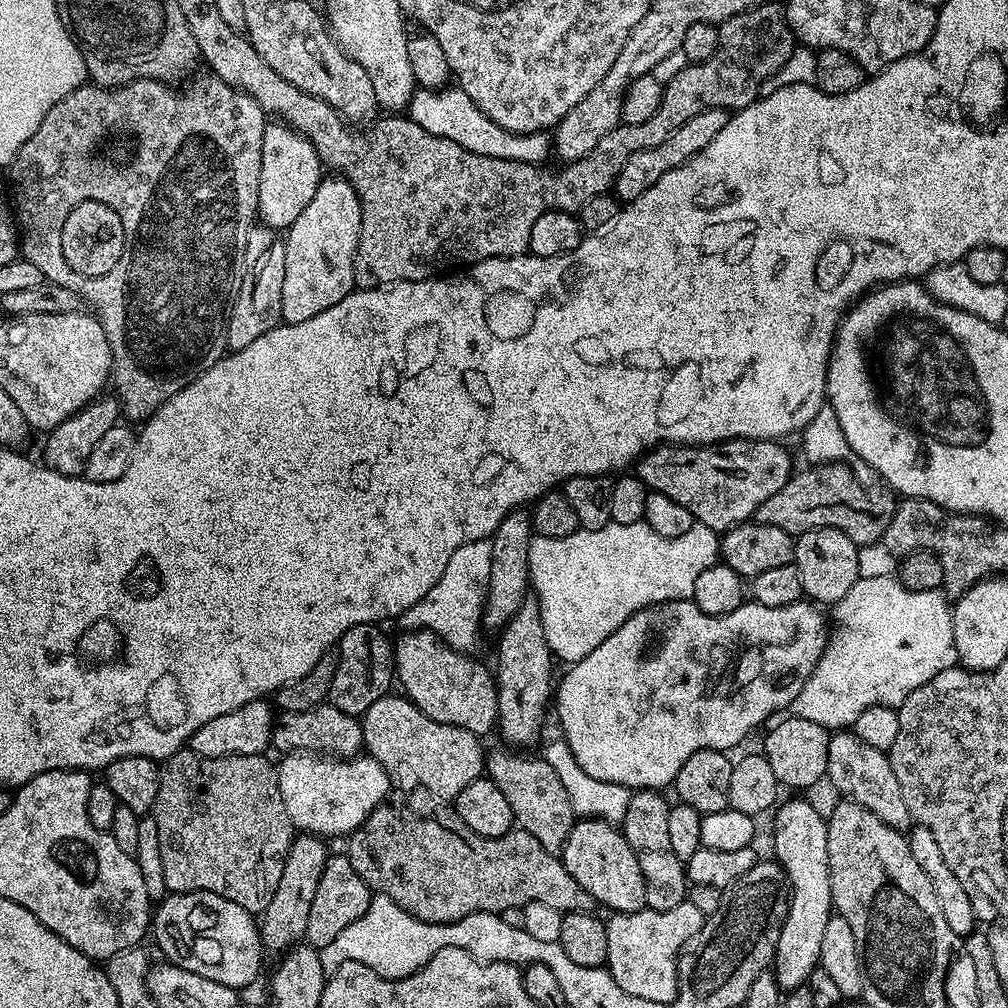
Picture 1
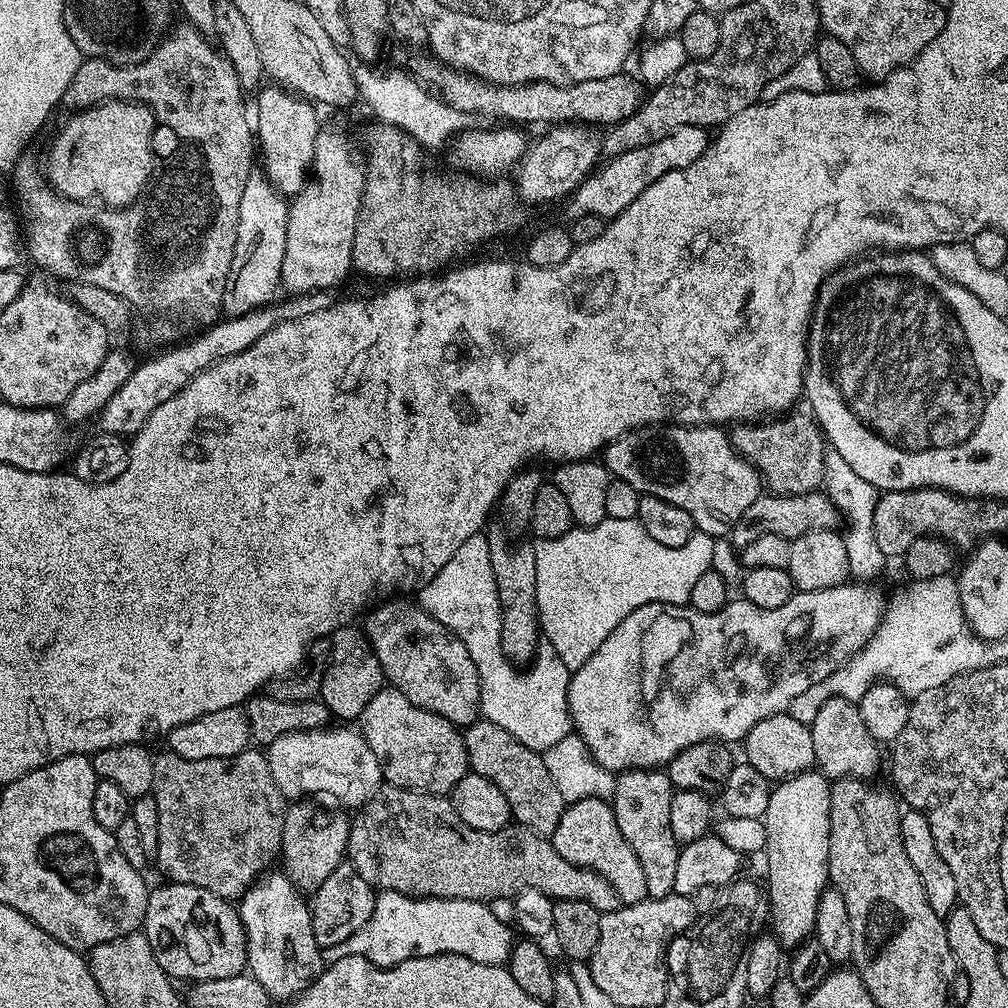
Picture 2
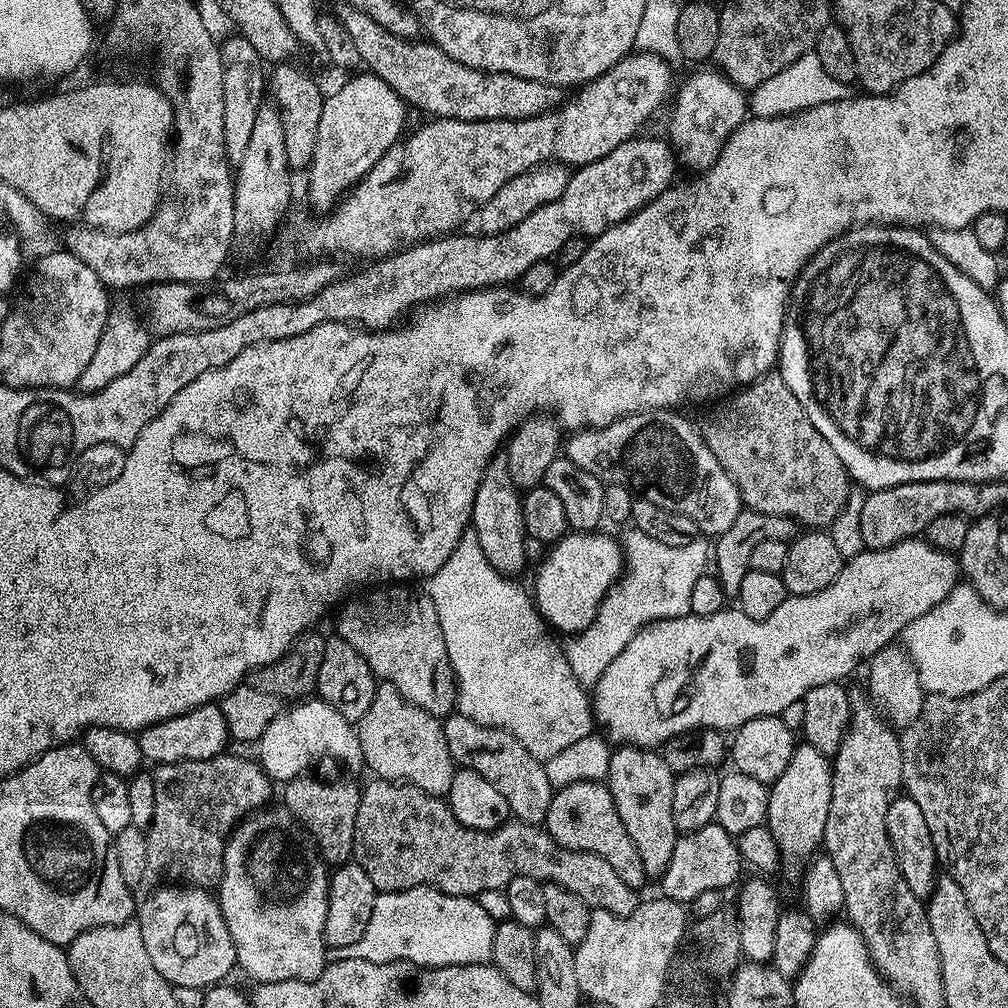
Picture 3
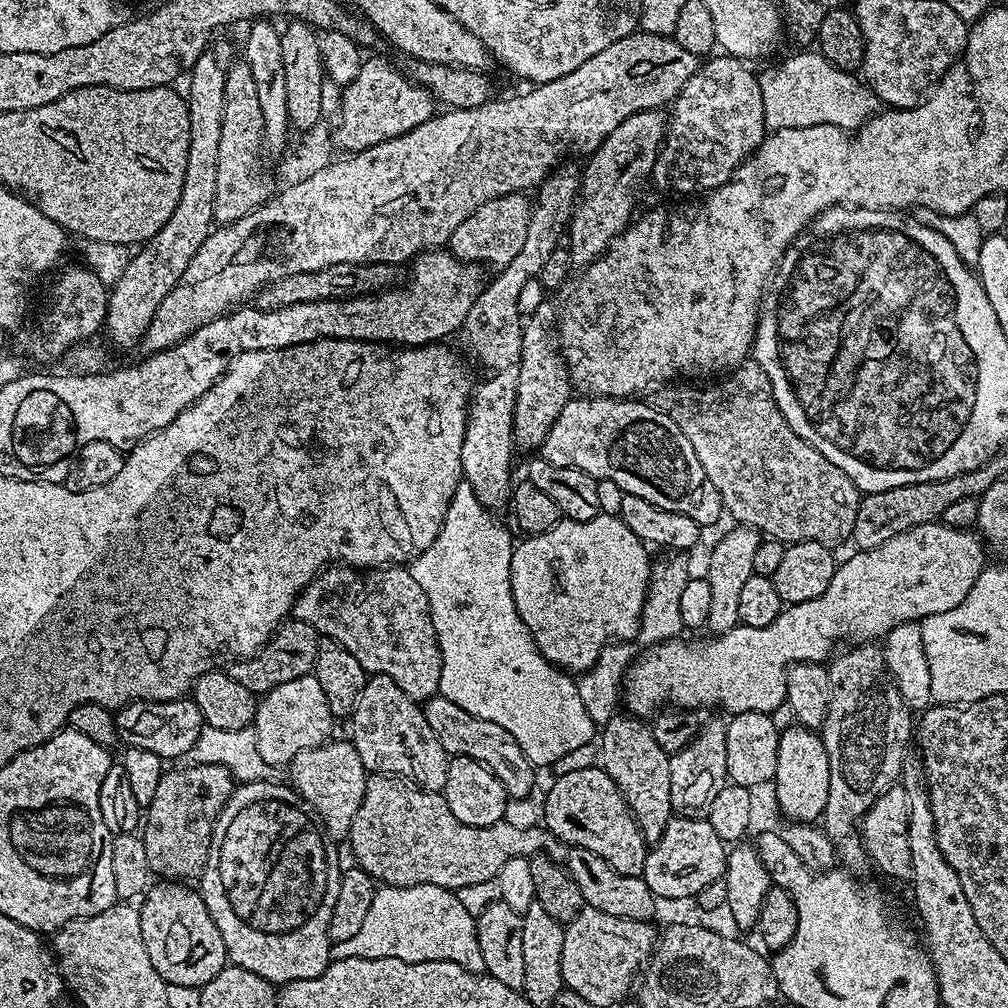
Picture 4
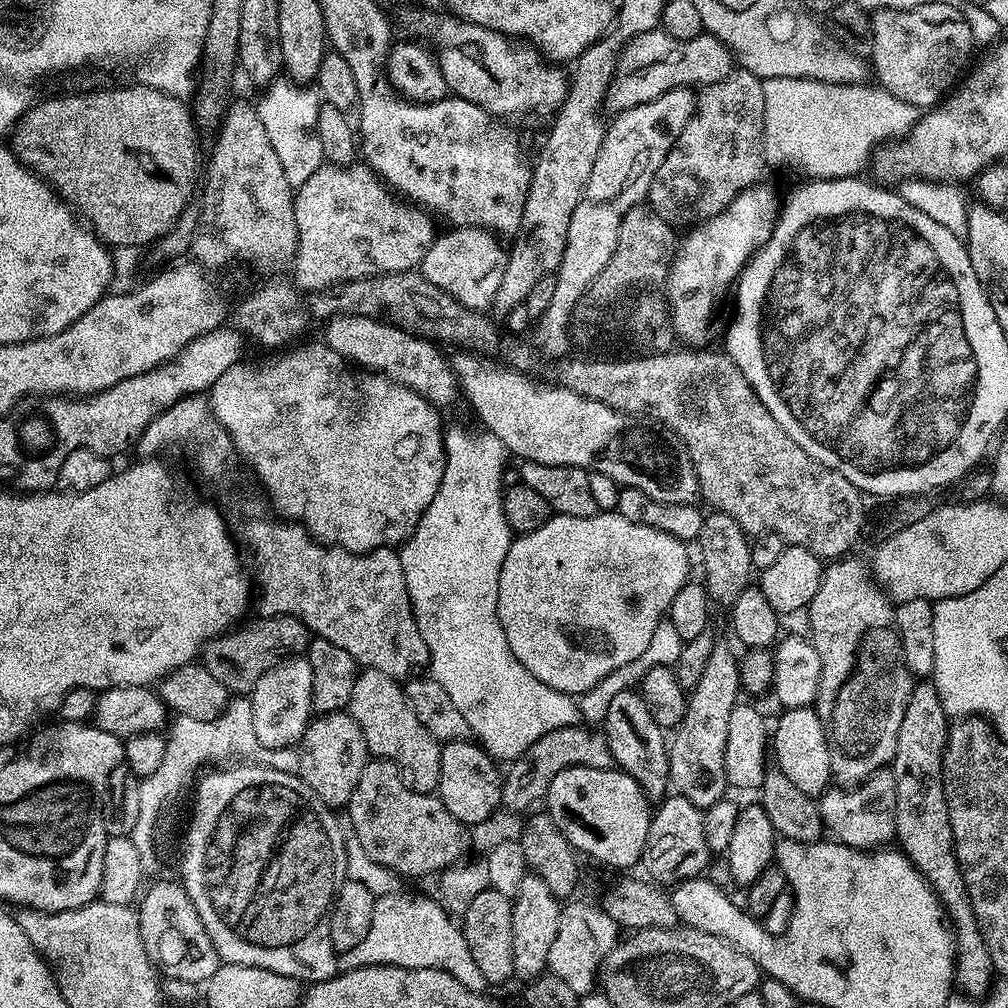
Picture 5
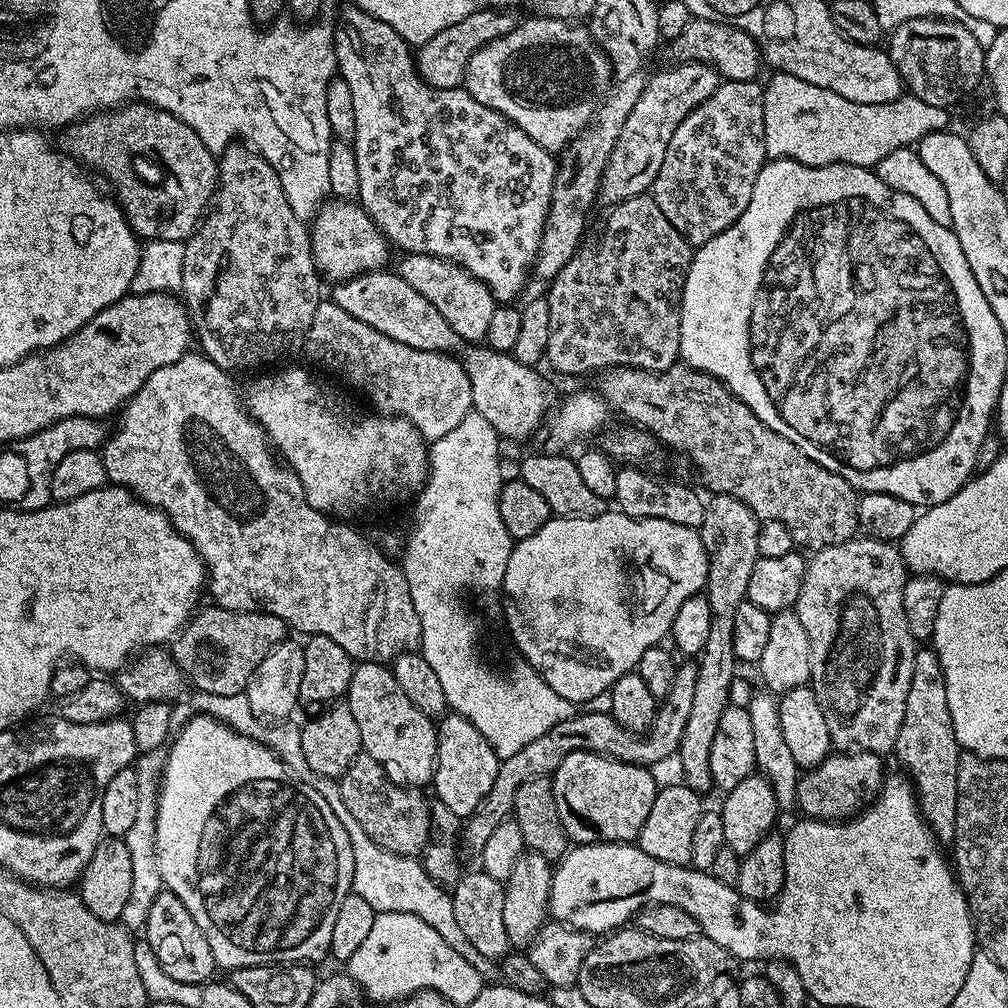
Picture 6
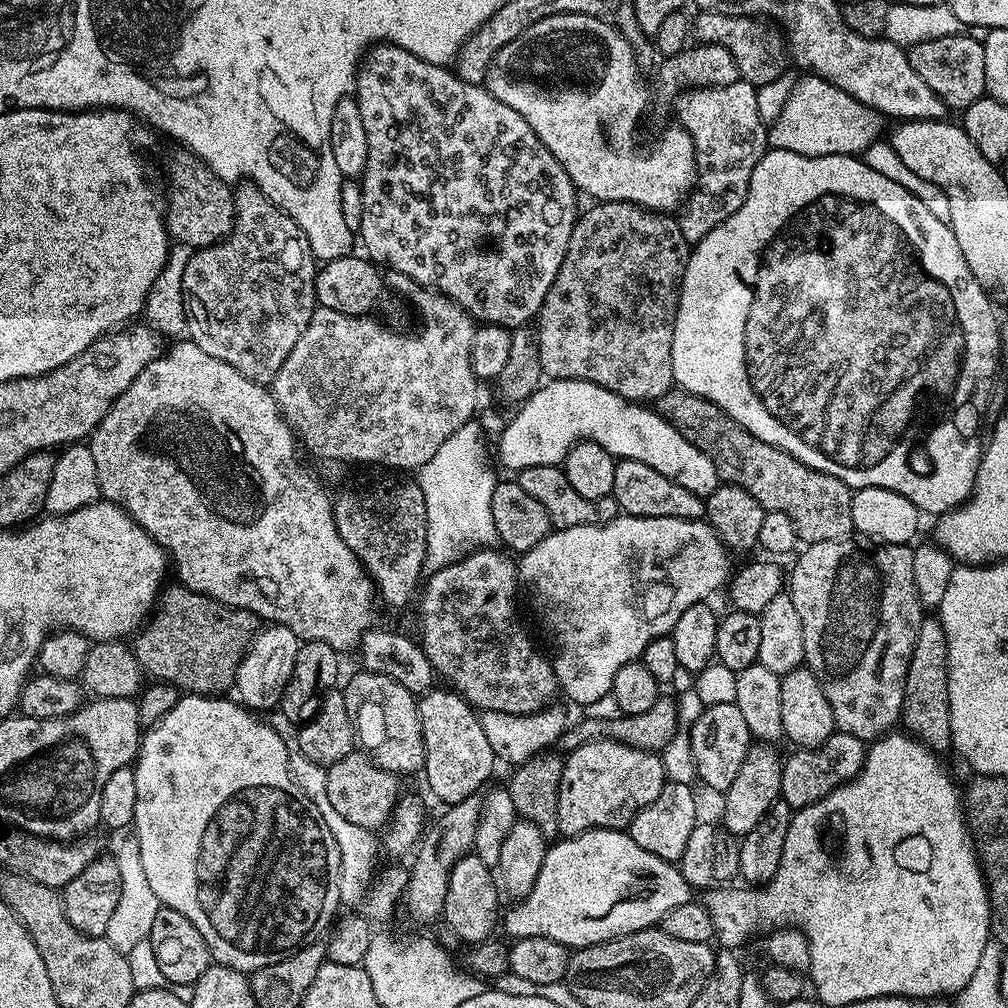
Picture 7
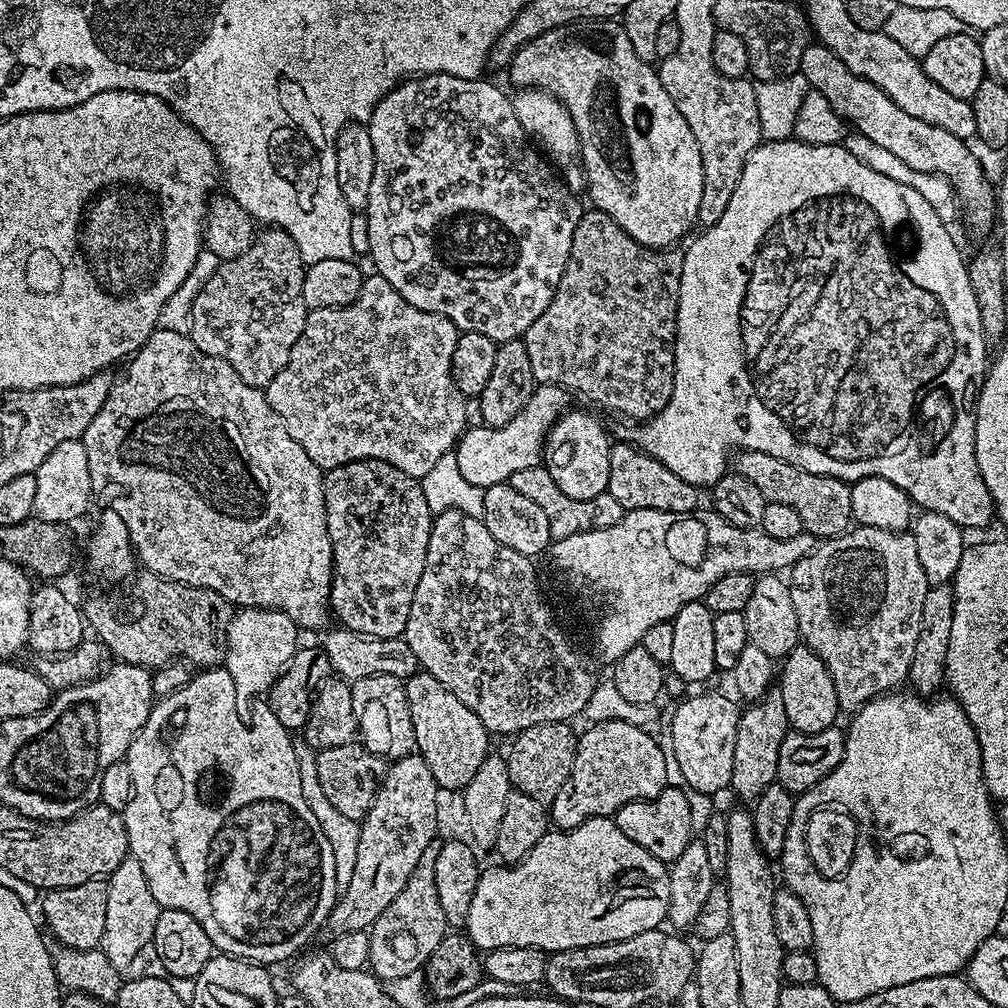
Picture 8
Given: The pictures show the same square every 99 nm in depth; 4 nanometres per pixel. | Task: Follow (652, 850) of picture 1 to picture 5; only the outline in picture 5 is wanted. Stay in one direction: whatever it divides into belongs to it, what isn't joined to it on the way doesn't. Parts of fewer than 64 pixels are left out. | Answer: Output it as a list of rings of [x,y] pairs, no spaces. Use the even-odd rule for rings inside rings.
[[[624,686],[620,694],[611,701],[602,723],[602,731],[608,740],[608,749],[612,755],[615,767],[621,772],[630,774],[638,786],[642,786],[649,801],[659,802],[664,799],[670,788],[668,778],[668,749],[665,729],[654,722],[650,710],[646,710],[646,702],[642,702],[639,691],[630,690]]]

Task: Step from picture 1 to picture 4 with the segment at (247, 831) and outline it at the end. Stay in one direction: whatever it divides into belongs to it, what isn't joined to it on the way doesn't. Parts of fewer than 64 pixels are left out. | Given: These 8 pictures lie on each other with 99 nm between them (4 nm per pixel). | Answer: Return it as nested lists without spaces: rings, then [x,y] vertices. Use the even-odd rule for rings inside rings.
[[[189,763],[189,768],[172,766],[165,771],[158,782],[158,791],[154,793],[154,802],[146,805],[142,816],[142,835],[146,846],[146,862],[157,877],[168,882],[188,882],[199,877],[208,862],[208,851],[212,849],[212,827],[216,817],[224,808],[224,803],[232,796],[234,777],[229,769],[222,765]]]

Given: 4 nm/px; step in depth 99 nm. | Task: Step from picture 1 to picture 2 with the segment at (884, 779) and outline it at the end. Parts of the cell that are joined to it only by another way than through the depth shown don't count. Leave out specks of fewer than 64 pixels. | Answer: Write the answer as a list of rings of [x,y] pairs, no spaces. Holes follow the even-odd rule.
[[[830,696],[810,727],[814,738],[815,767],[829,781],[873,779],[872,775],[880,768],[881,745],[872,737],[870,730],[866,730],[866,722],[862,722],[862,714],[853,701]]]

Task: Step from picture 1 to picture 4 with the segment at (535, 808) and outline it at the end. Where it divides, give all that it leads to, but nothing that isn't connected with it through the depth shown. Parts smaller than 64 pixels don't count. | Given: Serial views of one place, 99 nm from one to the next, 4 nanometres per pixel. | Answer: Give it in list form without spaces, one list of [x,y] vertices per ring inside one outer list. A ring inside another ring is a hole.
[[[437,694],[429,700],[423,701],[424,717],[430,722],[430,730],[434,730],[434,738],[442,742],[442,750],[448,752],[449,757],[465,756],[474,758],[474,762],[482,762],[502,782],[502,786],[513,801],[520,800],[532,792],[536,784],[537,769],[528,760],[523,748],[514,740],[514,734],[504,730],[495,722],[479,720],[461,706],[456,706],[449,698]]]

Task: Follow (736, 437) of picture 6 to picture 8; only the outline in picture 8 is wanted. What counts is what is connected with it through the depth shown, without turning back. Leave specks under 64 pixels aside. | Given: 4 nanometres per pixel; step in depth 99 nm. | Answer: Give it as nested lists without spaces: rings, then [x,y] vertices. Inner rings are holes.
[[[741,451],[735,457],[734,468],[742,478],[750,478],[758,490],[762,490],[768,502],[782,502],[791,506],[802,518],[802,526],[806,532],[817,538],[842,536],[853,527],[852,511],[850,510],[851,483],[833,476],[810,474],[790,462],[782,462],[782,458],[774,458],[774,454]]]

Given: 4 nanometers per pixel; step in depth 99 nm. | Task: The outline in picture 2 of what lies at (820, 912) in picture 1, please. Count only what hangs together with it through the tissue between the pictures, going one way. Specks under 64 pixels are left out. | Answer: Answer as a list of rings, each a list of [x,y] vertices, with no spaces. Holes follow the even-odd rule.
[[[819,770],[800,772],[779,781],[769,791],[762,817],[768,856],[768,914],[770,932],[780,947],[795,950],[816,931],[818,902],[829,887],[830,794],[832,784]]]

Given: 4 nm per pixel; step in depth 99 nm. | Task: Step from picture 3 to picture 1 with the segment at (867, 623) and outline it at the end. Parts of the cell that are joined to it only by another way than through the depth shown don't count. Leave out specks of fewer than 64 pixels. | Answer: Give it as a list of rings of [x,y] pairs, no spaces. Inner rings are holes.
[[[801,598],[795,604],[790,606],[762,606],[755,602],[745,602],[738,606],[738,610],[734,610],[730,614],[722,614],[721,616],[707,616],[704,611],[696,604],[691,602],[669,602],[666,604],[651,604],[650,606],[642,606],[640,612],[629,614],[626,617],[626,622],[618,625],[618,628],[610,633],[608,638],[602,641],[602,646],[594,646],[594,650],[586,655],[584,660],[578,662],[570,662],[566,665],[568,676],[559,677],[558,683],[552,687],[552,698],[550,701],[550,712],[556,716],[560,716],[560,732],[558,732],[558,739],[570,746],[570,750],[574,750],[574,758],[578,758],[578,766],[582,766],[582,770],[586,770],[586,774],[591,774],[594,778],[599,778],[602,782],[614,782],[626,786],[629,790],[664,790],[664,787],[671,785],[676,779],[678,770],[682,770],[682,762],[686,762],[686,758],[690,758],[690,754],[698,754],[698,750],[718,750],[719,752],[725,750],[732,750],[735,744],[740,744],[752,731],[755,730],[759,724],[767,725],[769,723],[768,716],[775,717],[777,714],[783,713],[785,710],[791,709],[794,698],[798,698],[798,690],[802,690],[802,686],[808,681],[808,676],[818,666],[818,662],[822,658],[824,648],[828,645],[828,637],[830,635],[829,629],[824,629],[824,616],[820,612],[821,609],[815,603],[809,602],[807,599]]]

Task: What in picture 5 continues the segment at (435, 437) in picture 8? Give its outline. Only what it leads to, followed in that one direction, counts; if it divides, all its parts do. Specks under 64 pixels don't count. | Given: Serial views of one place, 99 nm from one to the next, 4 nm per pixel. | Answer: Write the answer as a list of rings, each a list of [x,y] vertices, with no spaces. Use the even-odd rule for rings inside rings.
[[[484,226],[453,227],[452,232],[437,235],[421,258],[418,270],[434,286],[446,290],[462,306],[488,310],[495,305],[498,286],[502,283],[502,270],[506,270],[508,252]],[[331,317],[323,325],[323,343],[345,356],[353,365],[379,372],[395,384],[404,384],[437,406],[445,406],[458,396],[458,377],[449,361],[440,357],[435,343],[425,343],[412,334],[405,334],[391,322],[346,322],[345,317]]]

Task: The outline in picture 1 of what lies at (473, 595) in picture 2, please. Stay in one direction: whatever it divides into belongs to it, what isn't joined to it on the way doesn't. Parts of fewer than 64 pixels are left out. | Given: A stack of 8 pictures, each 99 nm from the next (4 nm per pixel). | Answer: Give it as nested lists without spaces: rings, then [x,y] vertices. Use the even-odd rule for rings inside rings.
[[[475,540],[474,542],[466,542],[462,546],[458,546],[458,550],[454,550],[454,554],[450,554],[450,562],[446,562],[446,570],[442,570],[442,578],[438,578],[438,582],[434,582],[434,586],[430,586],[430,590],[426,590],[426,594],[422,598],[418,598],[418,602],[414,602],[414,606],[410,606],[404,611],[403,616],[399,617],[398,624],[404,630],[423,630],[425,632],[435,632],[445,644],[455,648],[457,651],[468,652],[475,646],[478,640],[478,632],[482,630],[483,609],[487,599],[490,574],[490,554],[492,553],[492,543],[487,540]]]

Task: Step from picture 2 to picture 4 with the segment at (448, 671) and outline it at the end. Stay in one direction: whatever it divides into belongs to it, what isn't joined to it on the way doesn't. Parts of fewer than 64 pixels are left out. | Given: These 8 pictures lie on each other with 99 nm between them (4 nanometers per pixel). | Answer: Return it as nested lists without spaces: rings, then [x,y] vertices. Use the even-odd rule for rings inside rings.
[[[329,566],[302,589],[292,604],[291,615],[310,622],[321,637],[340,644],[364,667],[365,673],[394,678],[417,702],[440,691],[442,654],[435,636],[422,586],[404,566],[350,568]]]

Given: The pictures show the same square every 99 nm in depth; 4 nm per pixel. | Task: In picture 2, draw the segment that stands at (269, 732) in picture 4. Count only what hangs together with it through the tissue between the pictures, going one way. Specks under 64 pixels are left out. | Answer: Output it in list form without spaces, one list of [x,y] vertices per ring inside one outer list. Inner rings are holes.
[[[332,727],[315,728],[309,732],[287,732],[273,744],[267,745],[270,772],[281,794],[289,801],[329,796],[333,805],[344,810],[356,810],[382,787],[384,771],[378,758],[374,758],[374,750],[370,750],[355,727]]]

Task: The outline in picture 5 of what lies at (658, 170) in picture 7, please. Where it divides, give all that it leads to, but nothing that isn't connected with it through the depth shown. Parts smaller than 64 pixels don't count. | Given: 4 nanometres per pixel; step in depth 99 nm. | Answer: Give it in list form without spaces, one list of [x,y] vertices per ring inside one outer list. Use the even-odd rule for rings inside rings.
[[[408,8],[404,20],[416,28],[417,37],[429,36],[432,39],[431,47],[451,95],[474,102],[496,118],[524,116],[536,111],[552,114],[564,103],[568,97],[569,77],[565,70],[560,69],[563,67],[559,63],[545,58],[539,48],[527,42],[517,42],[486,26],[461,20],[455,14],[443,15]]]

